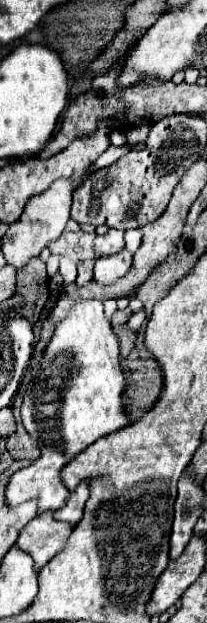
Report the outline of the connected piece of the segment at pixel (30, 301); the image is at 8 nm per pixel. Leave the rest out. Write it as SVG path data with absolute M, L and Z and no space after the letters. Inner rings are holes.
M35 257L27 267L17 271L17 295L27 299L23 307L23 317L31 323L37 323L45 301L49 299L49 275L45 271L45 263Z

